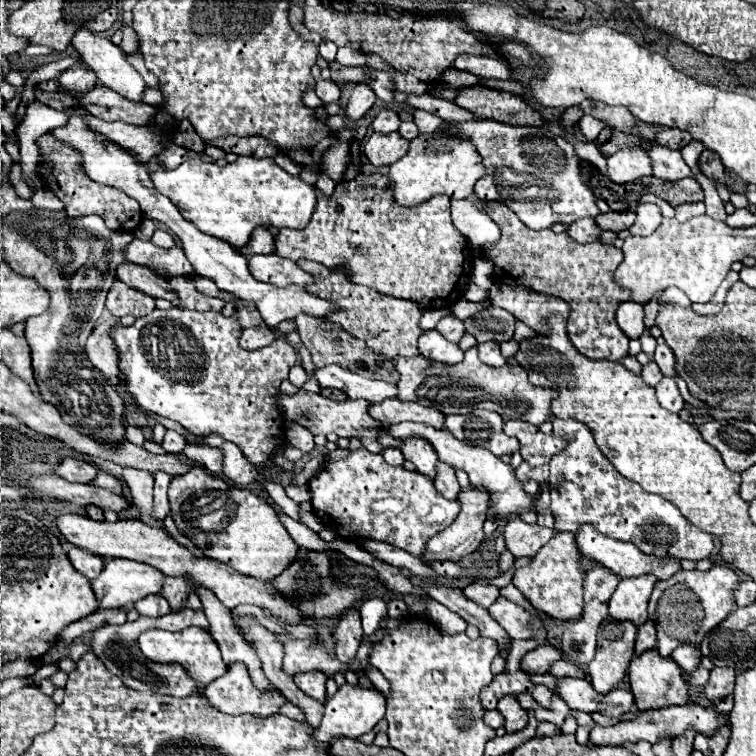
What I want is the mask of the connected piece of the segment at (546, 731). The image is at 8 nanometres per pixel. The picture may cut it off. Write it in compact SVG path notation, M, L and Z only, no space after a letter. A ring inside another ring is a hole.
M541 722L538 724L536 737L550 737L554 735L558 735L561 733L561 730L558 726L549 722Z

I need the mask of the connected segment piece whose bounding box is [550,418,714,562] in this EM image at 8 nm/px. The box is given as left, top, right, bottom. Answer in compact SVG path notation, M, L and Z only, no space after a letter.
M554 418L554 434L568 438L564 452L556 454L550 464L550 510L554 514L554 530L572 532L580 522L592 524L600 534L632 542L654 556L672 556L686 560L710 558L714 552L714 540L690 524L680 510L662 496L644 492L636 482L624 478L612 462L600 452L592 432L578 420Z

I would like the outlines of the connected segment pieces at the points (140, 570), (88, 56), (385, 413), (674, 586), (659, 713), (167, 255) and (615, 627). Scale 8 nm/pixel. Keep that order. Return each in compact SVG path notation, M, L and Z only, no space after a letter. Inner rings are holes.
M112 558L104 564L98 578L92 580L92 590L98 600L98 610L126 608L136 600L158 594L162 588L164 574L144 566L136 560Z
M78 30L72 38L72 44L80 52L82 60L96 72L102 86L118 92L128 100L142 102L148 86L130 66L126 54L112 40L100 38L88 30Z
M386 398L378 404L370 404L368 412L382 426L412 420L434 428L444 428L444 414L436 408L426 408L418 402L400 402L398 398Z
M714 564L706 572L678 570L668 580L658 580L648 604L650 620L656 624L658 632L658 654L668 658L670 652L680 644L700 644L702 638L732 612L732 588L736 588L738 582L736 572L720 564Z
M684 704L684 706L668 706L660 710L646 710L646 712L636 712L632 720L622 720L610 728L594 726L590 730L590 744L592 746L608 746L608 744L626 744L626 742L640 742L646 740L650 744L656 744L662 738L674 740L682 736L686 730L694 730L698 734L712 736L720 726L726 724L726 714L720 714L716 706L698 706L698 704Z
M134 238L126 248L124 248L124 258L126 262L142 264L154 270L160 276L190 276L194 274L192 264L188 262L184 250L180 246L174 246L170 250L158 248L152 242L144 242Z
M604 622L598 630L596 658L588 666L588 676L598 694L608 694L626 676L634 654L636 626L632 622Z

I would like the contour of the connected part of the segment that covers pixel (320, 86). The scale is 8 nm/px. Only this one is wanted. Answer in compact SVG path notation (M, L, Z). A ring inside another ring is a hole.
M320 78L316 82L316 94L324 104L332 104L332 102L336 102L340 98L340 88L338 88L338 84L334 80L322 80Z

